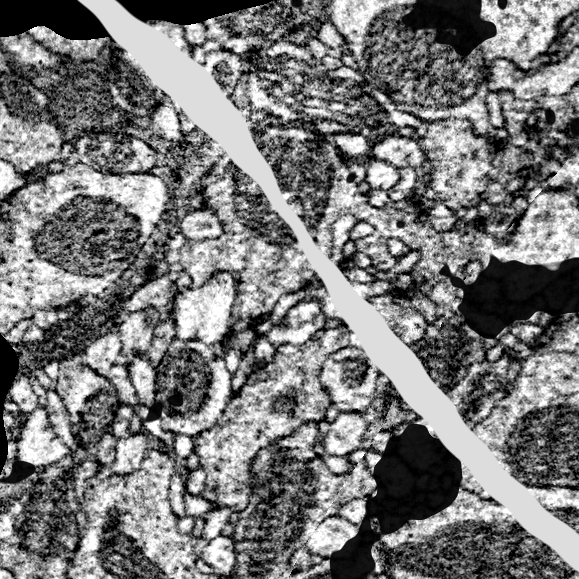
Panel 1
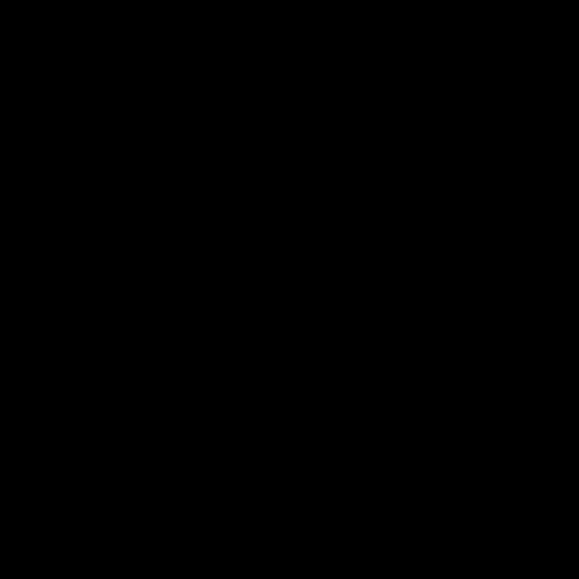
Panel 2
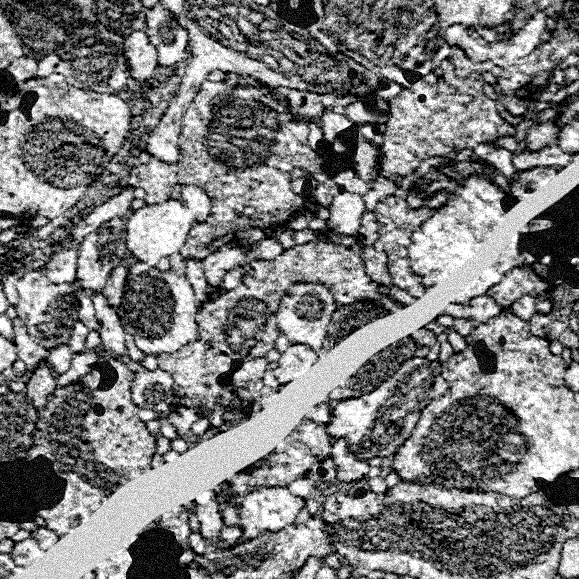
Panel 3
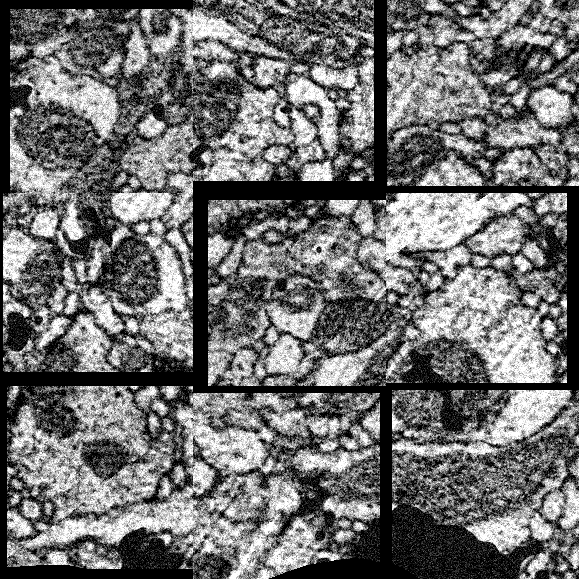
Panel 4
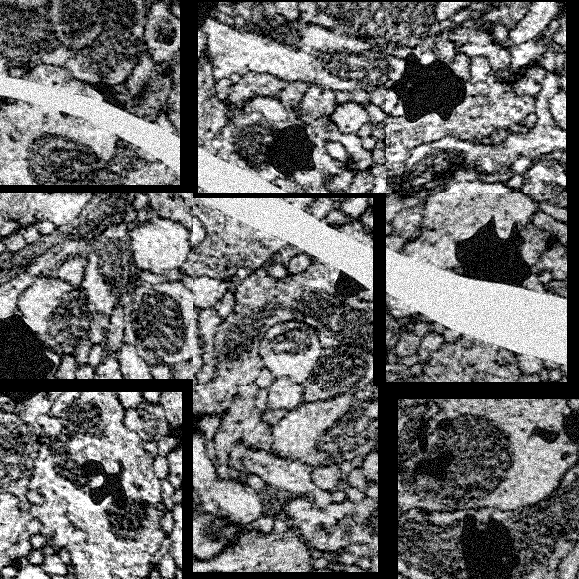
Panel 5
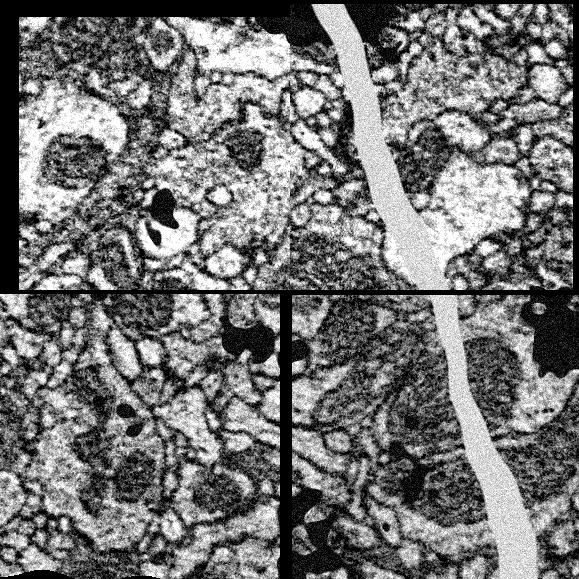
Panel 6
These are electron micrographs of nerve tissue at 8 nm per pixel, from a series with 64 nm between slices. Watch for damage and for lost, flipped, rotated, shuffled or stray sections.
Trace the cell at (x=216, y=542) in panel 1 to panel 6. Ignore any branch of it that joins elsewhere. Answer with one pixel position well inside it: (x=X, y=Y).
(x=203, y=496)

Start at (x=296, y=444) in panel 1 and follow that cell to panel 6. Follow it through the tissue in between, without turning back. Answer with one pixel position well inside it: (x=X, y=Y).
(x=238, y=381)

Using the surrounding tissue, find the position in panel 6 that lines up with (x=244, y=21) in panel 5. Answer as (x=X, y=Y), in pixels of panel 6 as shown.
(x=218, y=21)

